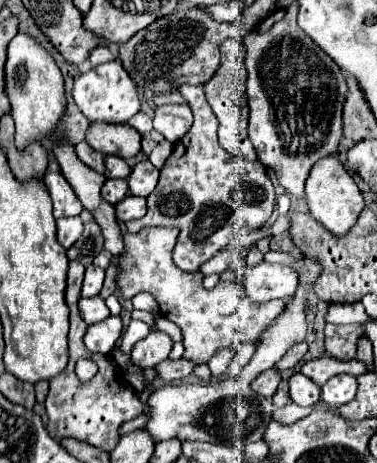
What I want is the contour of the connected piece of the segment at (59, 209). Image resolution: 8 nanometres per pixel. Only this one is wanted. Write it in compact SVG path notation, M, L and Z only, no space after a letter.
M46 172L44 182L46 182L48 192L52 196L52 202L54 202L54 218L78 216L84 210L82 202L76 198L76 192L72 190L68 180L60 172L58 174Z

